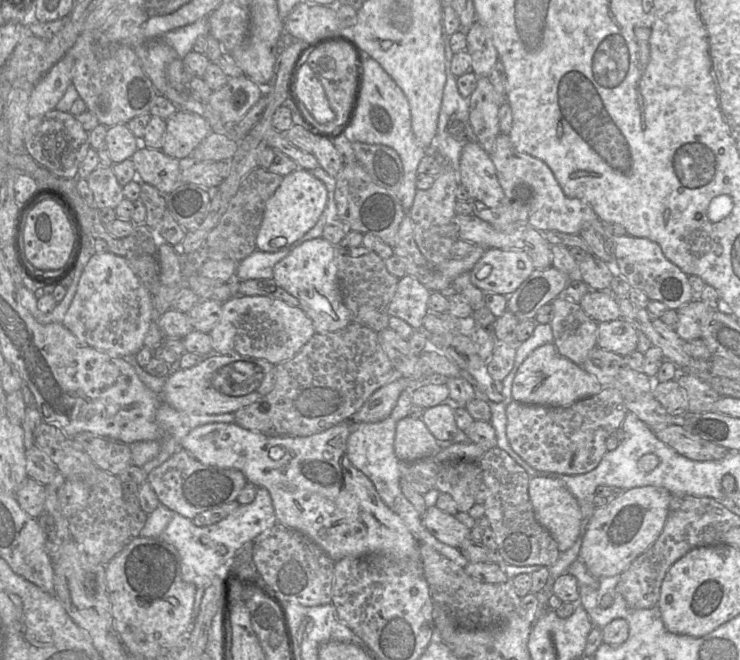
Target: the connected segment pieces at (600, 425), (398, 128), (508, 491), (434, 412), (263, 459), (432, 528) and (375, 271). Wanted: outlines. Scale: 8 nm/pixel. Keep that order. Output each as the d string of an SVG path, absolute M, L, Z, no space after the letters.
M604 387L598 394L567 407L512 401L506 407L506 436L513 451L533 469L580 475L598 466L607 451L607 439L621 427L627 412L623 396L613 387Z
M363 49L361 52L364 61L364 77L354 121L347 130L346 137L351 143L359 141L367 144L381 144L393 148L398 153L404 172L400 189L401 205L408 215L417 191L417 168L427 149L417 141L412 131L410 106L404 92L376 60L366 55Z
M493 447L479 460L483 483L488 489L483 504L485 516L495 534L498 551L504 562L513 566L540 565L549 567L559 558L560 551L550 532L535 519L528 487L531 477L504 450Z
M450 402L425 409L422 420L439 442L450 441L458 435L454 405Z
M345 420L327 430L324 430L322 432L310 436L293 437L293 436L269 436L257 431L245 429L240 425L238 425L237 423L214 422L214 423L204 424L192 429L181 440L181 447L182 449L187 450L191 455L193 455L198 461L202 462L203 464L219 468L237 469L245 475L249 484L253 484L257 487L266 488L270 493L278 523L281 523L309 537L317 545L319 545L333 561L336 562L344 557L384 555L394 561L397 561L398 563L419 564L423 571L419 542L413 536L413 534L408 529L403 520L382 501L372 481L366 475L364 475L360 470L355 468L347 456L347 449L346 449L347 439L350 433L353 431L354 425L355 424L351 422L351 420Z
M437 506L426 509L422 522L437 540L454 548L460 548L466 539L470 539L471 530Z
M335 247L335 263L342 300L351 313L351 322L368 327L377 333L389 327L388 305L399 279L388 272L384 260L374 251L364 247Z

